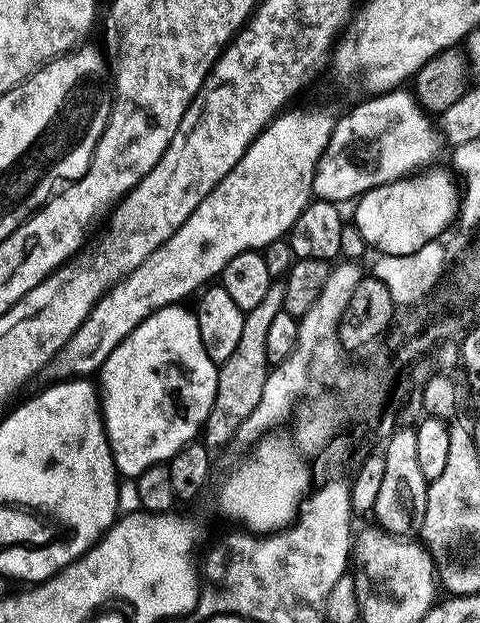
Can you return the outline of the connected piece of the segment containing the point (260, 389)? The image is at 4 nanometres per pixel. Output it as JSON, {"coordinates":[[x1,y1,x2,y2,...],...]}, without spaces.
{"coordinates":[[271,280,268,295,264,295,264,300,257,307,252,307,252,311,245,313,244,328,232,355,228,355,228,359,218,365,216,399,200,434,210,451,216,451,221,445,234,441,236,431,240,431,240,423,244,423,244,419,256,411,256,403,260,403,260,395,264,395,264,383,272,368,268,359,268,331,272,331,272,319,282,313,285,286,285,280]]}

